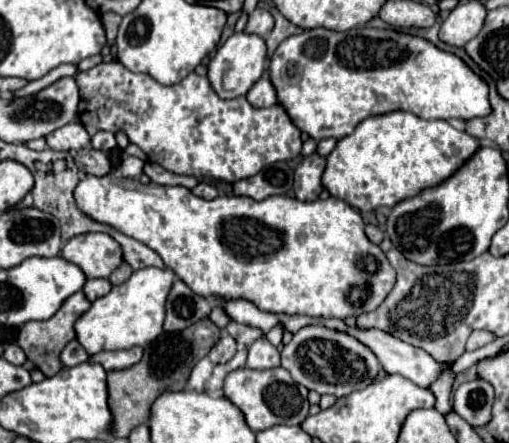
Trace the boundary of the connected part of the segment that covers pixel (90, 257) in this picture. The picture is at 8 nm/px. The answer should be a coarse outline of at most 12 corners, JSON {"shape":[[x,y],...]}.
{"shape":[[79,234],[61,256],[87,278],[107,278],[121,246],[107,234]]}

